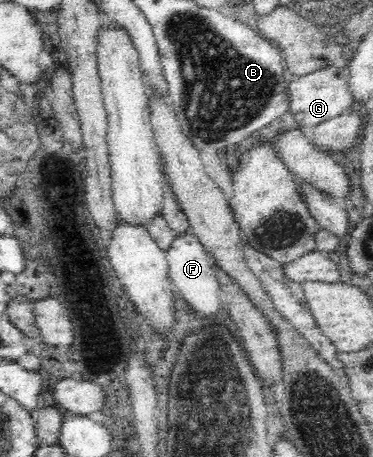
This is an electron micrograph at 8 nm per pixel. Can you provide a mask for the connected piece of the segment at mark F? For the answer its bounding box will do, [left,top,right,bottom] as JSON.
[166,230,224,318]

